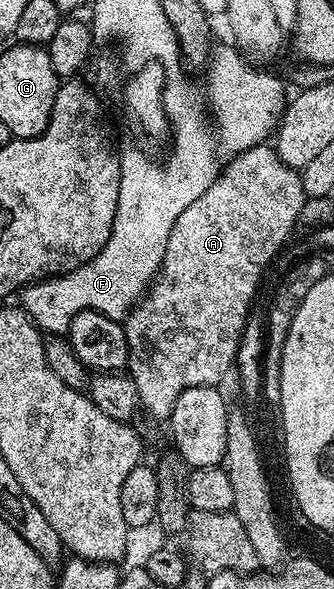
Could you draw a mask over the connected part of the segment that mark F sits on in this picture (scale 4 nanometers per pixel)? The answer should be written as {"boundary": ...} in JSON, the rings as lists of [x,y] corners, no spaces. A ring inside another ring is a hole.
{"boundary":[[[230,49],[223,50],[220,54],[218,51],[209,62],[211,75],[207,78],[207,106],[211,109],[212,120],[215,121],[216,135],[207,123],[203,102],[195,95],[194,88],[183,78],[168,77],[163,83],[163,107],[169,123],[171,155],[164,160],[163,166],[158,166],[153,159],[146,158],[139,150],[124,153],[119,159],[121,188],[117,192],[117,216],[113,220],[113,228],[105,248],[101,248],[97,257],[76,270],[69,270],[53,278],[36,280],[30,286],[18,291],[18,305],[31,317],[31,321],[44,335],[66,335],[73,316],[77,316],[77,312],[82,310],[96,310],[116,320],[126,319],[128,312],[146,294],[148,286],[155,281],[159,265],[163,263],[169,232],[177,216],[181,216],[181,212],[185,212],[185,208],[189,208],[189,204],[193,204],[193,200],[197,200],[197,196],[201,196],[201,192],[205,192],[205,188],[209,188],[209,184],[213,184],[215,177],[219,175],[221,169],[221,162],[218,162],[219,146],[227,156],[234,156],[240,154],[242,150],[266,143],[269,135],[278,127],[289,101],[288,87],[284,79],[280,75],[279,79],[275,74],[266,74],[263,71],[266,69],[248,64],[238,49]]]}

